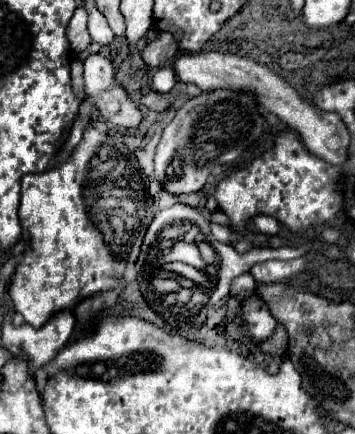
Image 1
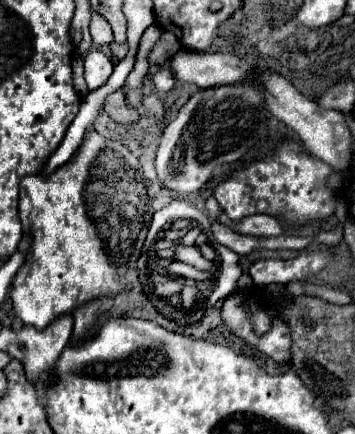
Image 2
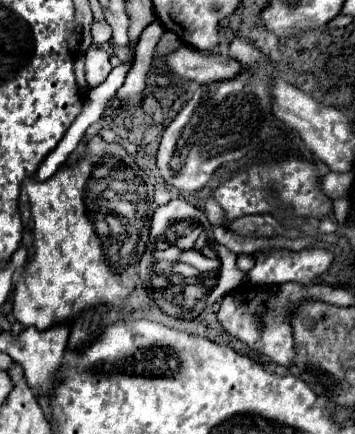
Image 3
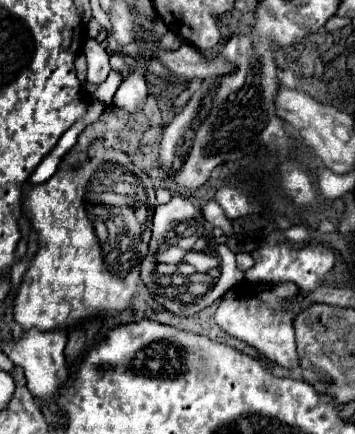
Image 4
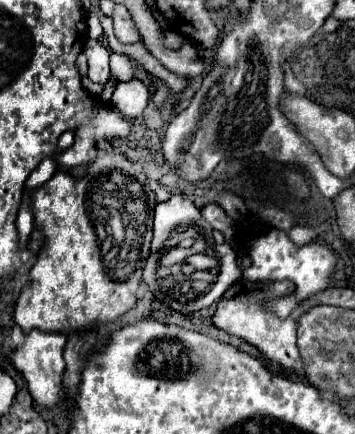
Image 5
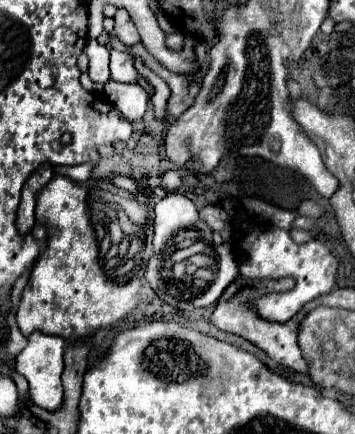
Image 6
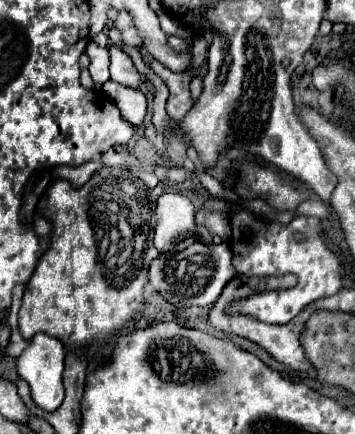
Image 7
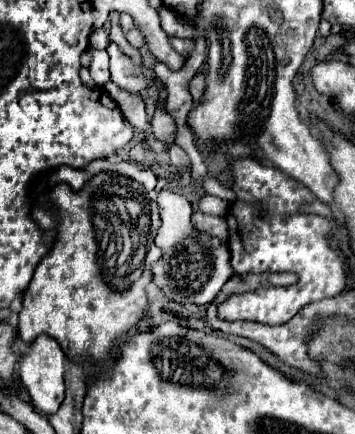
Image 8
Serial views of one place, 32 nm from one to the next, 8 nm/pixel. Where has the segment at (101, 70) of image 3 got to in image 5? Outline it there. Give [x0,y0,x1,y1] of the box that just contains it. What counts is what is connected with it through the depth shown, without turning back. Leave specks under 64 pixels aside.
[84,40,110,84]

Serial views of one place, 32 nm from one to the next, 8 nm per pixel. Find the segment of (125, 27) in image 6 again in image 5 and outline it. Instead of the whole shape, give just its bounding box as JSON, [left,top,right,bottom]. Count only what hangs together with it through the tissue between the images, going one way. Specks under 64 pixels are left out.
[112,4,140,44]

